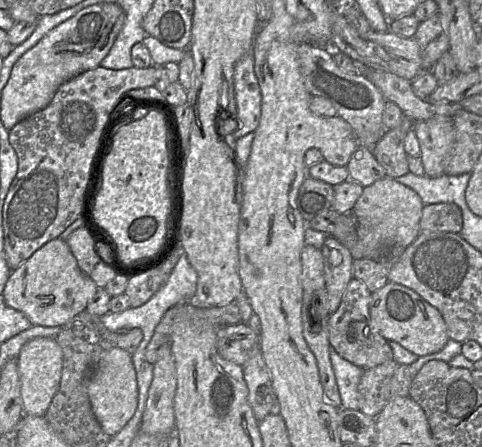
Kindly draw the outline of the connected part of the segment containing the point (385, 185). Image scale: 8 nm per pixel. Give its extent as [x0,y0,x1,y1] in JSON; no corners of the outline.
[352,177,425,259]

